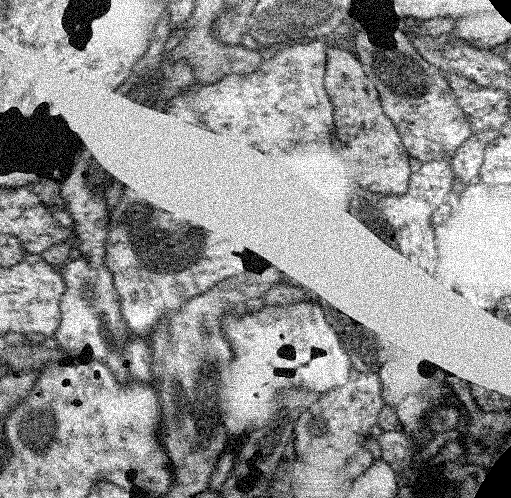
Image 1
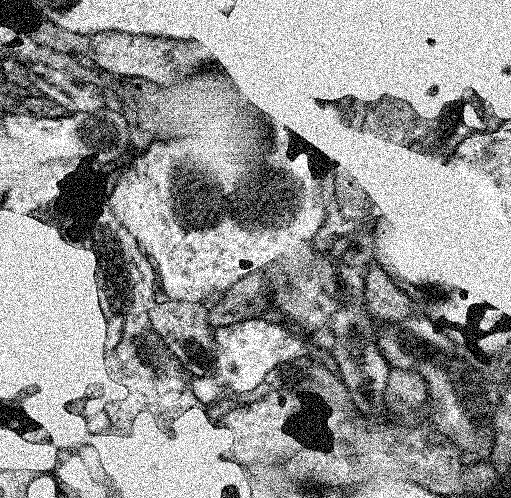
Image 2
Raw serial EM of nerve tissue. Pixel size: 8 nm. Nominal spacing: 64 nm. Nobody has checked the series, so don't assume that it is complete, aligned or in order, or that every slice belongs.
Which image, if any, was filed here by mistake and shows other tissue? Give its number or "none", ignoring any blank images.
none

